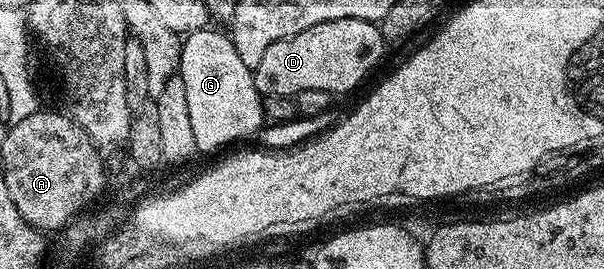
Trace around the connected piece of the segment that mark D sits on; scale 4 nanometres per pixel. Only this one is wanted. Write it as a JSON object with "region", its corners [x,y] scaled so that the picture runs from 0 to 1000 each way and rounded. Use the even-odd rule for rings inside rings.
{"region":[[[556,67],[550,82],[530,82],[483,126],[483,141],[464,141],[437,186],[430,245],[419,257],[424,335],[435,364],[444,353],[492,361],[500,335],[536,335],[548,349],[579,342],[642,190],[632,145],[627,93],[618,74],[596,67]]]}

